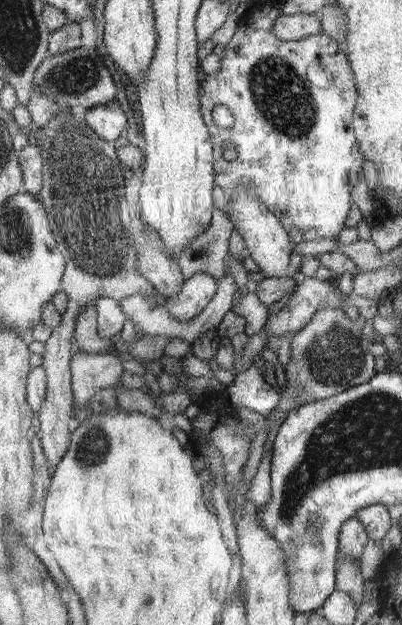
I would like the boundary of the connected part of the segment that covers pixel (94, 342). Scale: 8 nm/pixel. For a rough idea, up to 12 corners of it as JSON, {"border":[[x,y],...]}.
{"border":[[92,303],[77,315],[78,351],[102,354],[112,348],[98,334]]}

